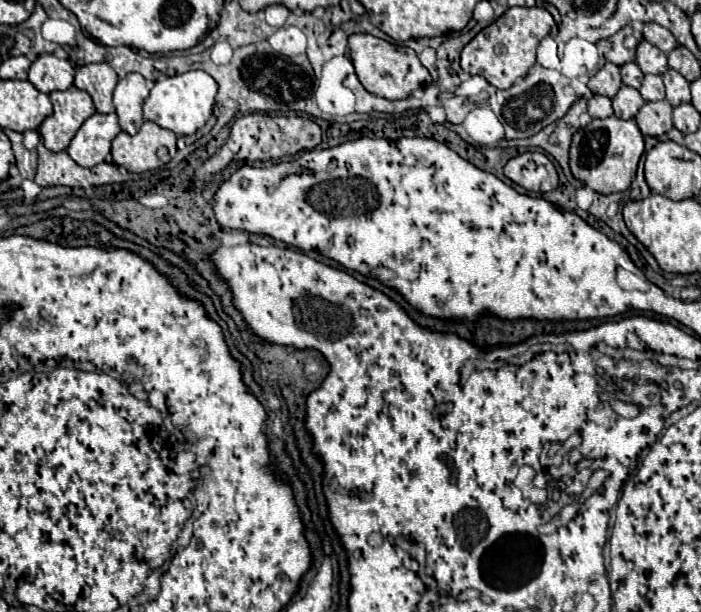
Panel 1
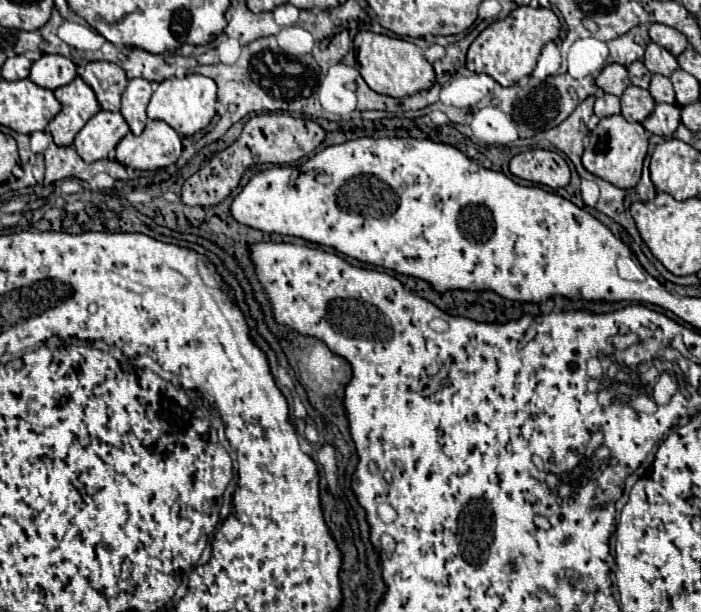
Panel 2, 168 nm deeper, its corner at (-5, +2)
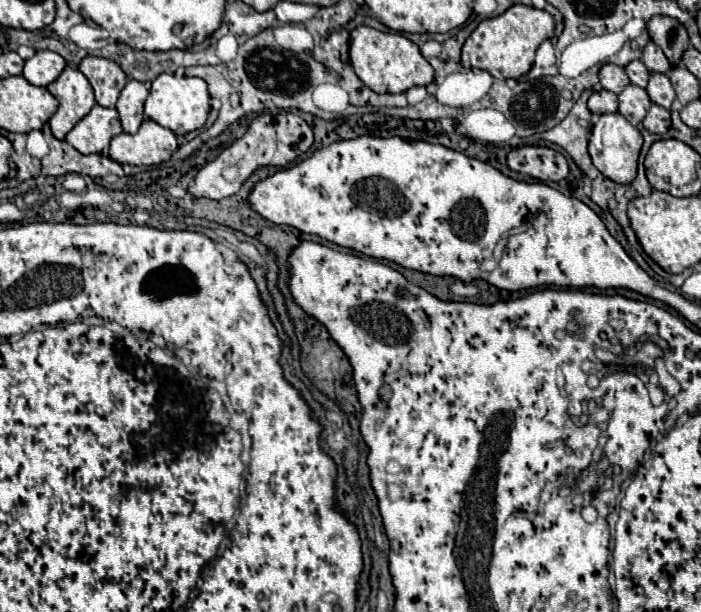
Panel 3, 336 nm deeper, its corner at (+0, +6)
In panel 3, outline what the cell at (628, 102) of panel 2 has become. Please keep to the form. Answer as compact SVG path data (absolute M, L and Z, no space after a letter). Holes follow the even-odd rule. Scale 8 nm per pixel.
M634 84L626 86L618 94L618 100L620 100L620 110L618 112L634 126L638 126L644 120L648 108L652 106L646 90L640 88L640 86L634 86Z

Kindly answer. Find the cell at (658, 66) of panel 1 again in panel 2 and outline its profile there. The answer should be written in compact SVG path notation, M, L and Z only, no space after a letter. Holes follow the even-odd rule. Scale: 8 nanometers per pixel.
M649 42L645 56L643 56L643 64L647 66L649 72L653 72L653 74L657 72L657 74L663 74L663 76L671 76L679 66L675 56L669 54L663 46L659 46L655 42Z

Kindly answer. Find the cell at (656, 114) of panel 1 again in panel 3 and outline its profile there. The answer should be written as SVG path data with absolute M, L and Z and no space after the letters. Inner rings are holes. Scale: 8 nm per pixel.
M652 104L652 108L648 110L646 118L644 118L644 128L652 134L666 134L670 128L670 112L658 104Z

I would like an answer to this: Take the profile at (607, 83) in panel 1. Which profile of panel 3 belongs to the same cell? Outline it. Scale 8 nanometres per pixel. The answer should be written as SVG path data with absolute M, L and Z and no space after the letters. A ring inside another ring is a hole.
M604 64L602 70L600 70L600 84L602 84L604 90L620 94L630 84L630 80L628 80L628 74L622 66Z

